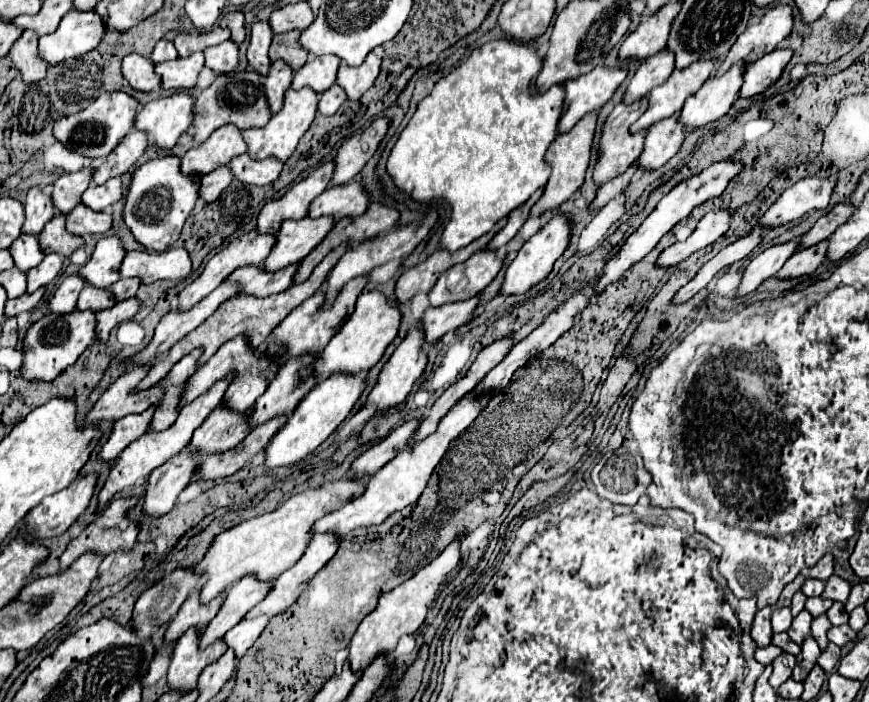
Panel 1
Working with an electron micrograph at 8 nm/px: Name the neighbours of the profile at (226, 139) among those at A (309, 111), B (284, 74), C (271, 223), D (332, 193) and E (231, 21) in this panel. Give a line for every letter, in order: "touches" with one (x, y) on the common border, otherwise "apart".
A: touches (244, 141)
B: apart
C: apart
D: apart
E: apart

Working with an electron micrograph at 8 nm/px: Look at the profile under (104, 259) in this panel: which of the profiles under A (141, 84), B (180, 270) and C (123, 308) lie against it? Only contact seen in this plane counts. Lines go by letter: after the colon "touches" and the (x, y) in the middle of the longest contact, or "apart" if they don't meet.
A: apart
B: touches (121, 264)
C: apart

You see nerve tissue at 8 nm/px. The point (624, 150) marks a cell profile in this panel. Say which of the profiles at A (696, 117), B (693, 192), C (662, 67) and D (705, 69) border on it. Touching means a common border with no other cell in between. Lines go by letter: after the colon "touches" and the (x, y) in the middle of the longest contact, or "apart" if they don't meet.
A: apart
B: apart
C: touches (634, 101)
D: touches (638, 119)

